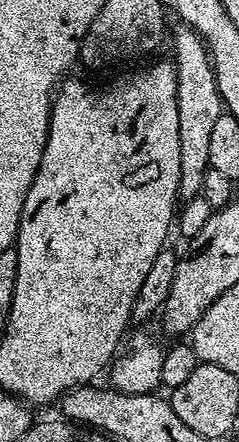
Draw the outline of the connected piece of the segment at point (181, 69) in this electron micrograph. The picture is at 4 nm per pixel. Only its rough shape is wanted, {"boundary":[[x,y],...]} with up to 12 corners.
{"boundary":[[179,27],[180,202],[200,196],[211,128],[223,112],[211,54]]}

